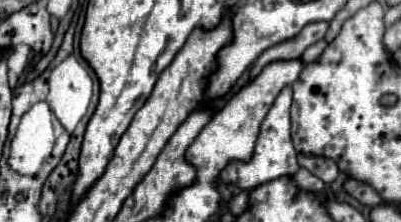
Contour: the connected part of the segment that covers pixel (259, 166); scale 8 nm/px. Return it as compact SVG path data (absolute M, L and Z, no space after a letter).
M286 86L274 100L270 112L266 114L260 126L254 156L248 162L238 162L238 160L228 162L228 166L220 172L220 180L224 184L236 184L242 190L252 190L262 182L270 182L280 176L292 176L300 168L296 160L296 150L292 146L292 138L290 138L290 104L292 104L292 88Z

